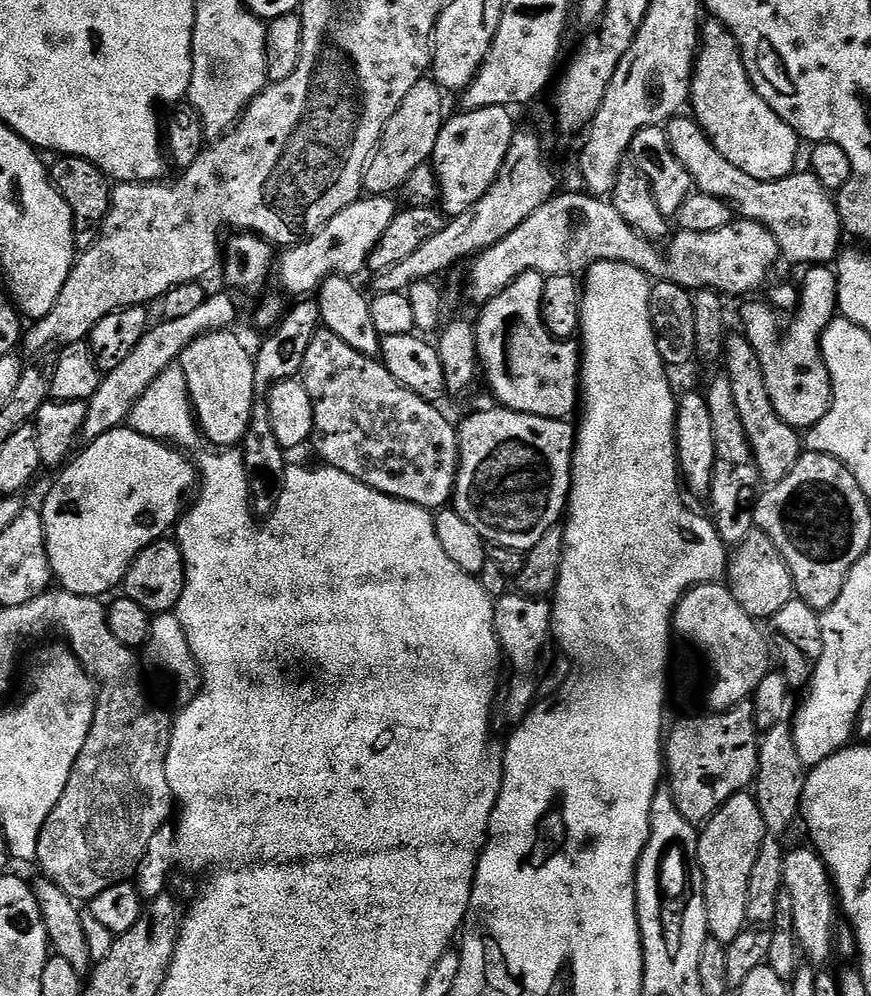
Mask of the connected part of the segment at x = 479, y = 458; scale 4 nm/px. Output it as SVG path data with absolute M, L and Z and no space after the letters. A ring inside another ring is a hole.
M491 407L484 408L481 412L474 413L473 416L466 417L462 422L459 421L460 468L456 471L454 511L462 514L462 518L466 518L466 522L470 522L470 526L474 526L474 530L478 530L478 534L482 534L482 538L489 545L518 550L527 554L534 546L538 546L539 540L542 539L542 534L546 534L546 530L557 527L565 515L568 507L568 495L572 493L572 454L576 451L577 429L573 425L571 428L571 423L568 420L538 418L534 414L522 414L509 408Z

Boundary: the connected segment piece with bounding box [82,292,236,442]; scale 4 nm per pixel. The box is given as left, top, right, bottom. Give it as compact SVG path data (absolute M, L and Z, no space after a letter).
M216 292L209 295L189 316L174 318L173 320L161 319L160 324L153 323L148 329L148 333L134 346L130 358L118 366L118 370L107 373L101 379L98 390L87 401L88 416L84 420L84 430L82 433L85 441L91 442L97 436L113 432L121 427L131 417L134 406L138 398L142 398L144 391L149 388L150 382L162 374L162 370L173 367L179 361L180 356L190 346L191 343L204 336L208 332L218 329L231 329L236 320L236 300L232 296L227 296L224 292Z

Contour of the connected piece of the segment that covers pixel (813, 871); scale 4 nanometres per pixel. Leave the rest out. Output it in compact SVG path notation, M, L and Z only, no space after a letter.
M811 847L796 848L784 854L784 887L794 901L794 930L796 943L805 961L824 966L834 956L834 925L837 923L838 900L828 867L819 852Z

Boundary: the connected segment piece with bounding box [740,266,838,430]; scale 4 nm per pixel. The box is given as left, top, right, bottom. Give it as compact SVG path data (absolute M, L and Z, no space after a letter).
M812 266L805 272L808 273L804 276L804 288L802 284L798 292L798 303L791 313L792 321L789 322L784 336L780 333L780 320L776 317L777 309L771 303L748 304L740 312L740 320L744 323L743 335L748 337L750 346L754 346L760 369L764 371L766 394L770 394L770 402L774 402L774 410L778 410L778 418L782 418L782 422L797 430L812 428L827 414L828 407L832 405L832 383L828 377L824 356L820 353L820 336L831 320L837 319L838 316L836 272L828 266Z

